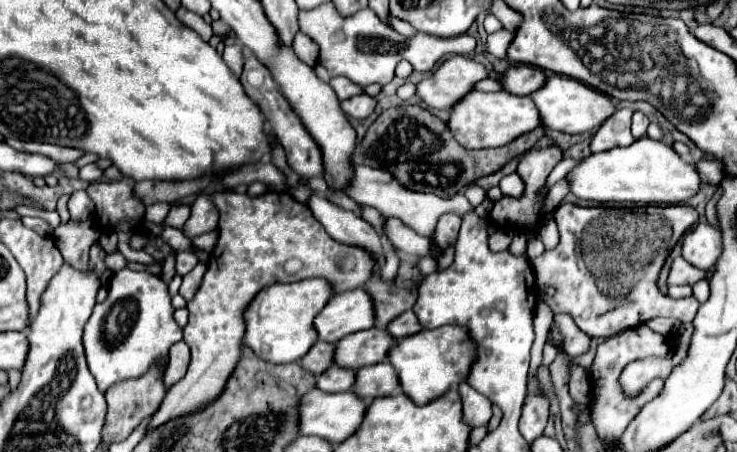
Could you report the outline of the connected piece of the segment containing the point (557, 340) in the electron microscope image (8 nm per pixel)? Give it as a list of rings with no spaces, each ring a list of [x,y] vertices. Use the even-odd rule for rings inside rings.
[[[551,323],[551,329],[549,329],[549,333],[547,333],[547,343],[553,343],[559,353],[565,353],[565,351],[563,351],[563,335],[559,333],[557,323]]]

